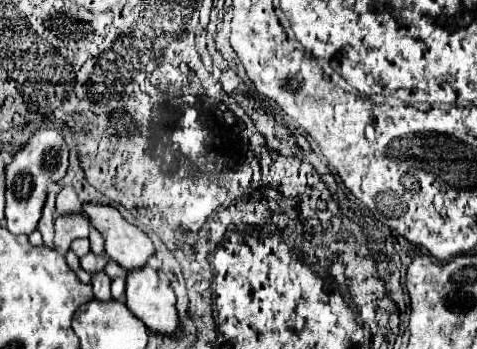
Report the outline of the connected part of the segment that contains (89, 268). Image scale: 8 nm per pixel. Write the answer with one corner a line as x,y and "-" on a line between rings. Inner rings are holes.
88,252
86,256
80,258
80,266
82,266
86,272
90,272
90,274
94,274
96,270
98,270
98,272
104,270
106,264
108,264
108,256
106,256
106,254
102,254
102,256
94,256
92,252

